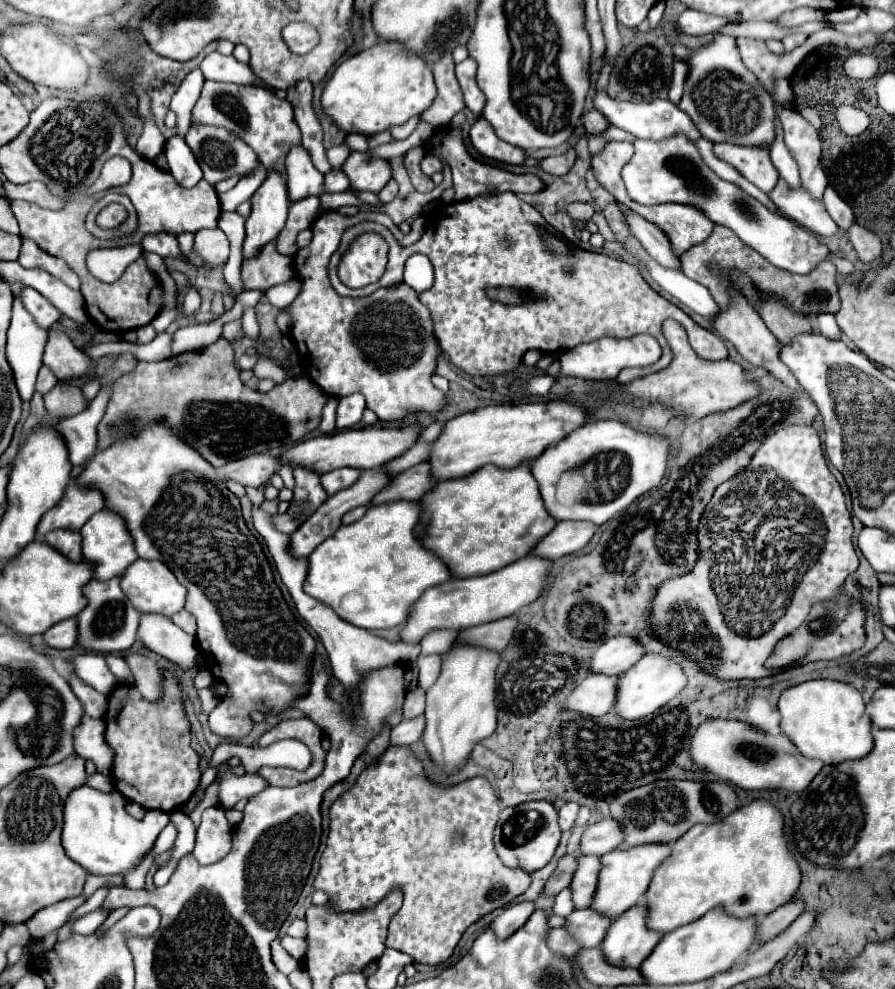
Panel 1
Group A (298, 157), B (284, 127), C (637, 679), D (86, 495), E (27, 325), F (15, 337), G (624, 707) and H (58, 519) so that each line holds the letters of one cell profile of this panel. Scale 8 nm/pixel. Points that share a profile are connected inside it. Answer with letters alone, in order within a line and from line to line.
A
B
C G
D H
E F

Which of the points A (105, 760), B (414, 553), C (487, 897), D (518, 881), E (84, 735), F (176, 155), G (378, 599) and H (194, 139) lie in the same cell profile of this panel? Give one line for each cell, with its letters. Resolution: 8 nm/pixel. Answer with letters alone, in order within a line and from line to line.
A E
B G
C D
F
H

